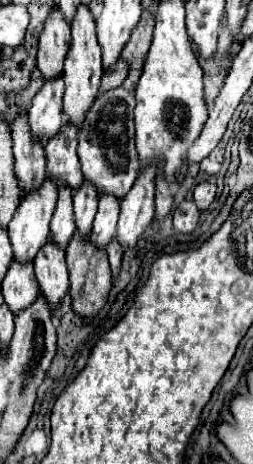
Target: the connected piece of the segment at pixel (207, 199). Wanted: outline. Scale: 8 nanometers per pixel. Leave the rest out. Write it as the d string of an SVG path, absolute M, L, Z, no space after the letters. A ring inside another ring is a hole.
M201 182L195 192L193 192L193 198L195 198L195 204L199 210L207 210L211 206L211 202L215 200L215 182Z

